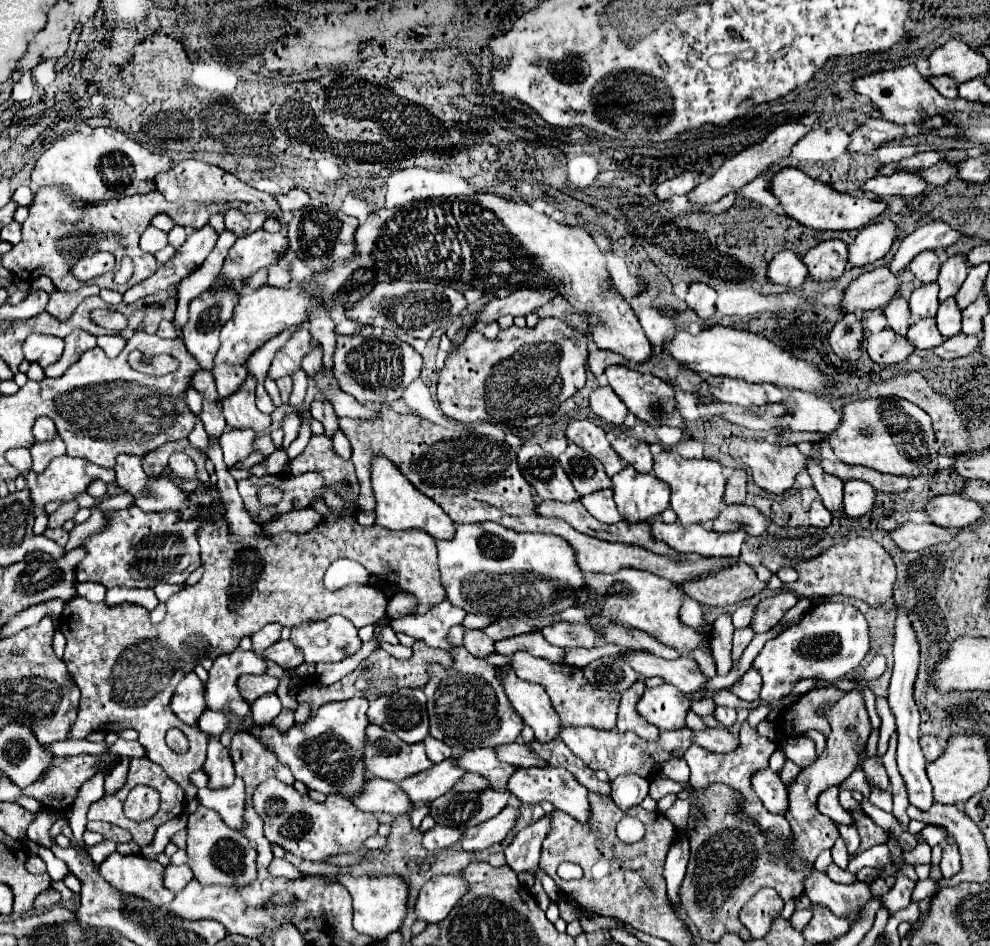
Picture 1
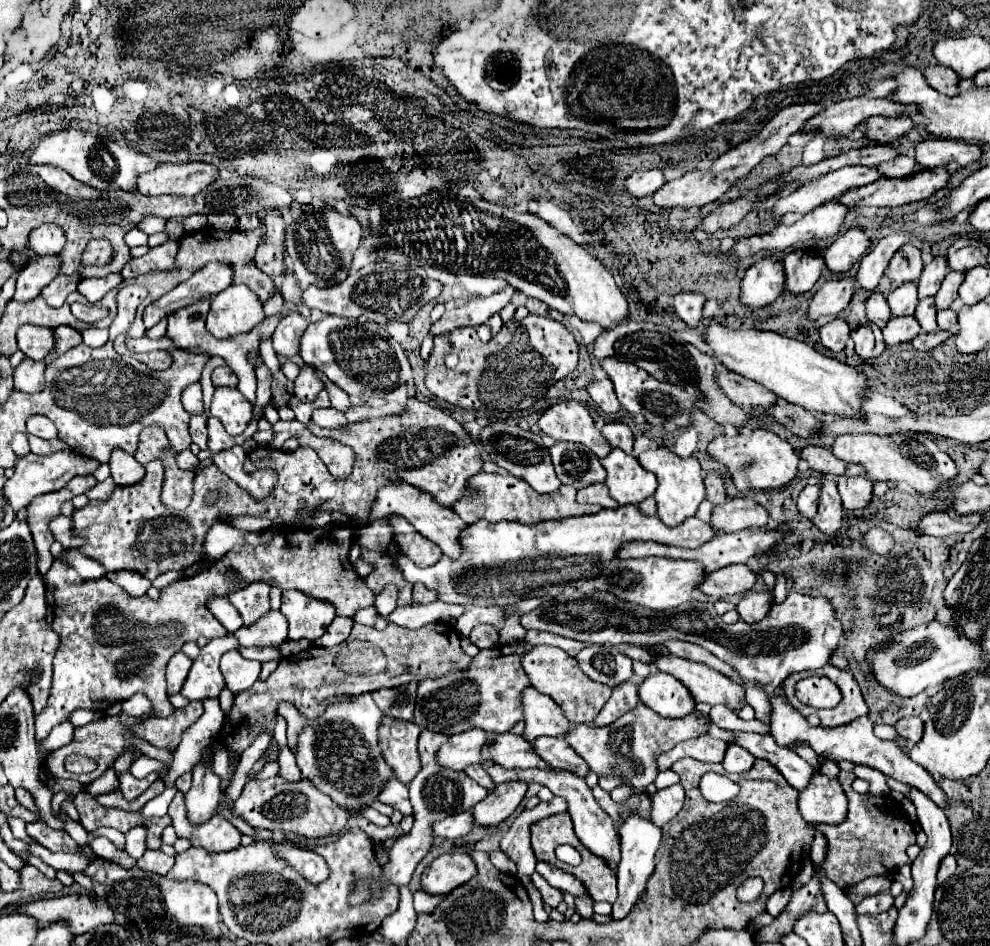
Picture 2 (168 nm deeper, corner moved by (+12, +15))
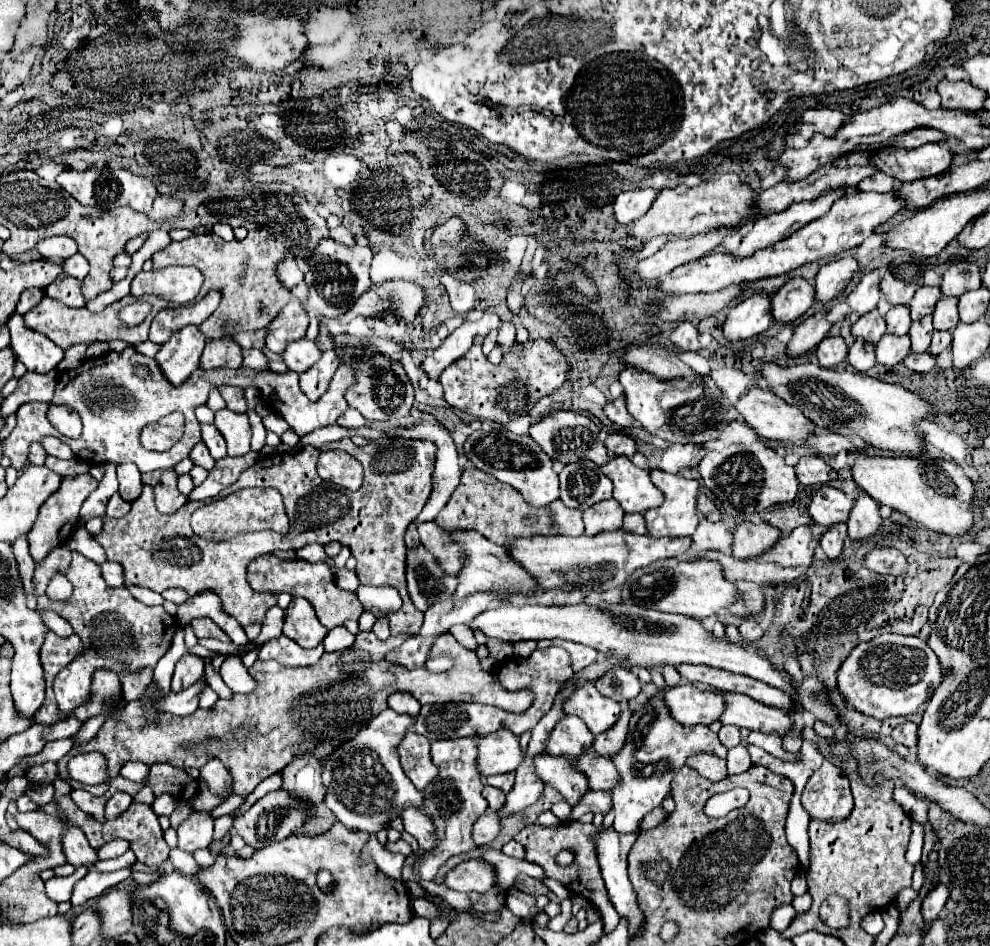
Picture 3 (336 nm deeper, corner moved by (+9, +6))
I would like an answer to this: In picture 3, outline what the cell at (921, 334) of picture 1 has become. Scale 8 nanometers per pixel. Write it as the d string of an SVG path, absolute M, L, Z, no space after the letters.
M885 334L877 348L877 362L885 364L885 366L895 366L899 362L903 362L903 358L911 352L911 338L905 336L895 336L895 334Z

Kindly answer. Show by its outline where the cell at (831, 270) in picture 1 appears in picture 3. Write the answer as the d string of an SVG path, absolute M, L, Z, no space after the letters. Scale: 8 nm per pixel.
M793 278L773 294L773 316L777 322L789 324L803 316L815 302L815 288L805 278Z

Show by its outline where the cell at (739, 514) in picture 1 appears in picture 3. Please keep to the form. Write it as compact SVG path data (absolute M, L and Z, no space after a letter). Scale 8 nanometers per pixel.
M741 522L733 530L731 554L735 558L753 558L771 548L781 538L781 532L767 522Z

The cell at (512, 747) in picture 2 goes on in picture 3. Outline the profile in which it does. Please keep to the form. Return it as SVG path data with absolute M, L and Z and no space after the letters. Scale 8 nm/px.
M537 754L533 758L533 764L535 764L535 774L547 786L553 786L571 806L575 806L579 796L587 792L587 778L581 772L577 772L567 762L567 758Z

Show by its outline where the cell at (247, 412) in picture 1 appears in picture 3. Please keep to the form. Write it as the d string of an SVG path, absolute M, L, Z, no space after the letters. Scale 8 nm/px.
M229 408L215 412L215 426L227 440L227 454L229 456L243 456L247 454L251 442L251 426L247 414L233 412Z

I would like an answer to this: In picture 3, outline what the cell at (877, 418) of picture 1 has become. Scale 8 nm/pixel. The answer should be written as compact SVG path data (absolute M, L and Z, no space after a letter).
M857 452L857 460L851 468L855 484L865 490L879 504L887 504L895 510L905 512L911 520L927 526L929 530L943 534L963 534L973 526L971 500L973 500L973 482L965 476L961 466L927 456L867 456Z

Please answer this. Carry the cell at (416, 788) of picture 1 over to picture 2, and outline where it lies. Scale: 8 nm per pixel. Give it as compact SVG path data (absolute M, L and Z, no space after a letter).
M472 729L472 731L452 735L448 743L440 747L436 759L440 761L440 765L456 771L464 771L468 765L476 765L476 763L486 765L490 761L482 757L482 749L484 745L492 743L492 737L494 737L492 733L484 733L482 729Z

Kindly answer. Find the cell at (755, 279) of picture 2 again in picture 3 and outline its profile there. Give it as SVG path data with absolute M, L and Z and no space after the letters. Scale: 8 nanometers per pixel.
M755 292L729 310L723 322L723 334L729 342L737 342L765 332L771 322L771 296L767 292Z

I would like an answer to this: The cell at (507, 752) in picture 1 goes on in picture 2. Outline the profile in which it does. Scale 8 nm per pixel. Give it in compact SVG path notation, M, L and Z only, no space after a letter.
M540 737L532 745L536 753L554 769L564 769L576 773L578 777L586 777L590 771L588 763L564 741L564 737Z

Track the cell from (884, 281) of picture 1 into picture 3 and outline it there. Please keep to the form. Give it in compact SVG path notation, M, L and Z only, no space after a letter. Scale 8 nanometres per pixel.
M815 312L805 322L795 328L795 336L787 344L789 356L801 356L815 348L831 330L831 322L827 320L827 312Z

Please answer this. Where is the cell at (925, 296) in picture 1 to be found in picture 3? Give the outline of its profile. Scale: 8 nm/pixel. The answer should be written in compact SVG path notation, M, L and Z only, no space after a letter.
M893 306L885 320L887 320L887 332L891 334L907 334L911 328L911 316L909 316L909 306Z

